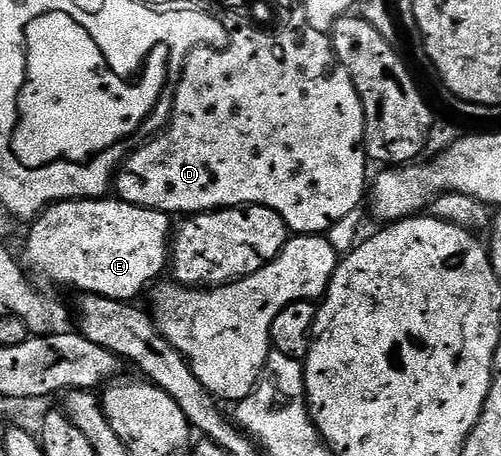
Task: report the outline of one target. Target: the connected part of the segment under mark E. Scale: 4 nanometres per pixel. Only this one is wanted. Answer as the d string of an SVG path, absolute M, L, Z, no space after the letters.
M114 196L74 198L70 202L56 202L47 206L29 226L26 247L23 248L22 254L20 253L25 269L35 279L43 278L54 286L71 286L82 294L99 294L121 302L137 299L137 294L146 285L149 287L155 280L163 277L162 269L167 269L170 260L171 215L147 206L128 204Z

